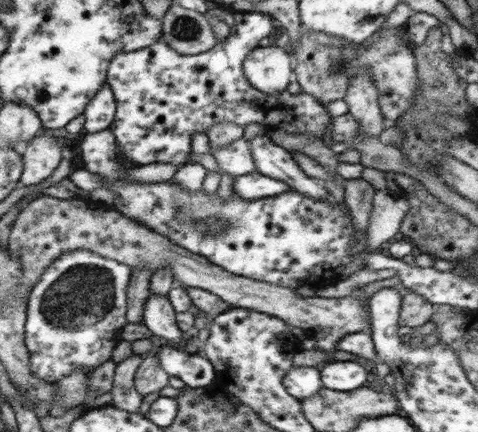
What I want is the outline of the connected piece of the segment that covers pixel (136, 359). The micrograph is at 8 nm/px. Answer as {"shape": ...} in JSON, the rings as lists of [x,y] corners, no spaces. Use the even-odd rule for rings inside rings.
{"shape":[[[132,354],[124,361],[116,364],[113,387],[111,394],[116,408],[123,408],[125,411],[140,412],[142,401],[135,389],[134,378],[138,366],[142,364],[143,356]]]}

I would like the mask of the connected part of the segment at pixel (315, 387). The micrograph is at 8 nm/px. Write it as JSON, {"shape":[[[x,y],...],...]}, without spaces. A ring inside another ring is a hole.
{"shape":[[[320,366],[292,367],[286,372],[283,380],[284,388],[288,394],[298,400],[308,399],[322,389]]]}

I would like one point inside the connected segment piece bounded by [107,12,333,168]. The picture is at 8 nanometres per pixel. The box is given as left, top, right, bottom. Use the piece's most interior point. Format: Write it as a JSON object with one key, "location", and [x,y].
{"location":[164,98]}

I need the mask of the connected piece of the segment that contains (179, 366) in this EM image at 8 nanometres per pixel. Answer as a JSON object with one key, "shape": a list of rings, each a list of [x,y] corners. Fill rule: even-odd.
{"shape":[[[162,345],[158,349],[158,360],[169,376],[181,378],[187,387],[205,387],[218,378],[218,370],[202,353],[188,353],[172,345]]]}

